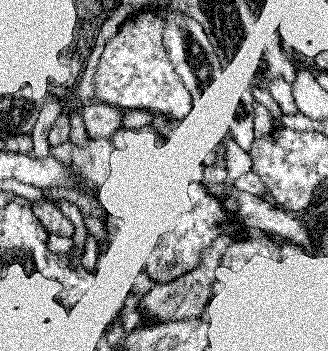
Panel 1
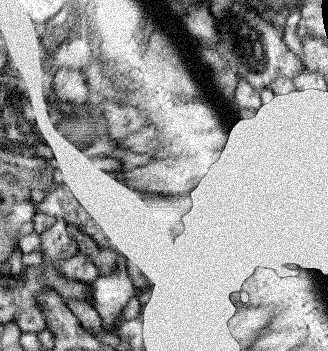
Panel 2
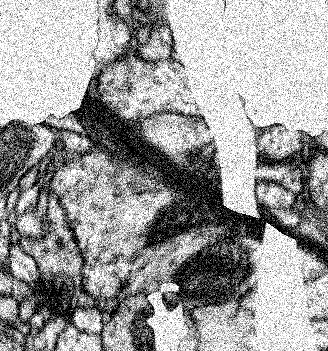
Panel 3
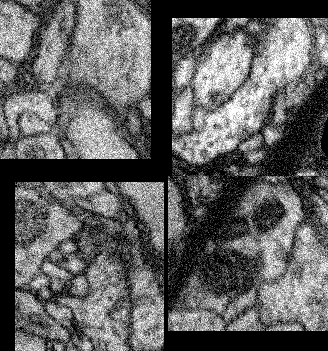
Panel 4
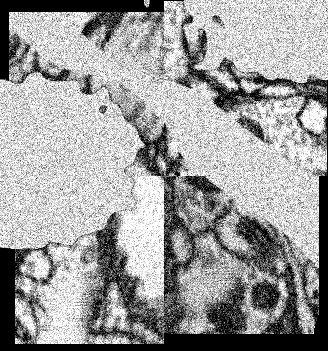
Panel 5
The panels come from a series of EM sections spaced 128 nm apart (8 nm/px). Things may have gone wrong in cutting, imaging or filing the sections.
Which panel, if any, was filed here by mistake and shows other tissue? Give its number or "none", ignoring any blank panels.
none

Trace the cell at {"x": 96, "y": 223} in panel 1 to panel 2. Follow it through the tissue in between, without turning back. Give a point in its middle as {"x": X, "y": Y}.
{"x": 29, "y": 242}

